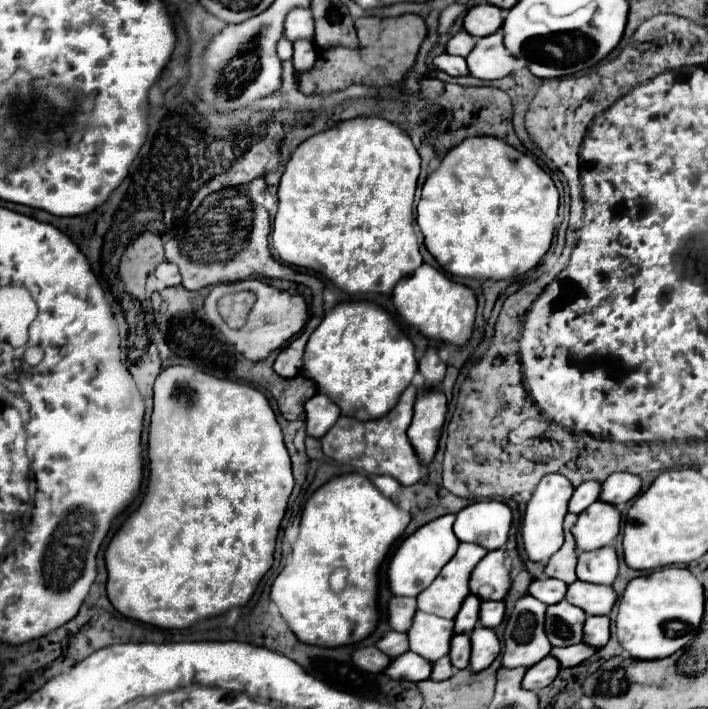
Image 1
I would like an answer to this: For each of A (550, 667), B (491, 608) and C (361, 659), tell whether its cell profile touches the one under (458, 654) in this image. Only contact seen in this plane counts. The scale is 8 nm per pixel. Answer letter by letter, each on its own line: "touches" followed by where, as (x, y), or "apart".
A: apart
B: apart
C: apart

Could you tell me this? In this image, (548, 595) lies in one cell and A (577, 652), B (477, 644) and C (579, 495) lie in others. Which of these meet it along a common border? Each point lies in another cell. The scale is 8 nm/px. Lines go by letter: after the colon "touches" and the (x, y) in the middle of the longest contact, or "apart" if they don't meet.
A: apart
B: apart
C: apart

